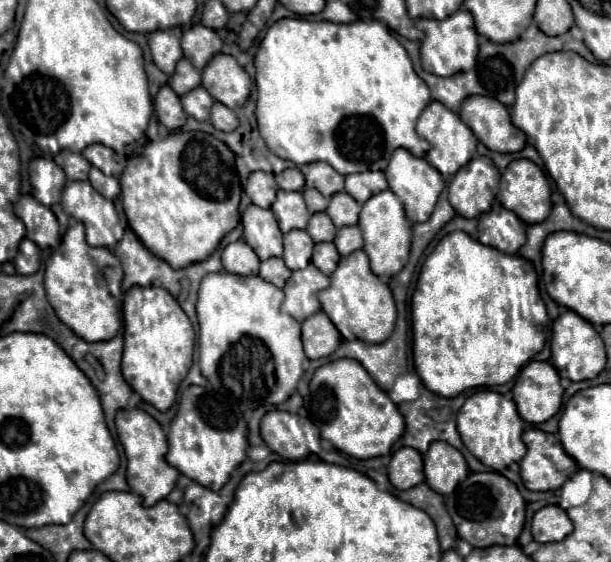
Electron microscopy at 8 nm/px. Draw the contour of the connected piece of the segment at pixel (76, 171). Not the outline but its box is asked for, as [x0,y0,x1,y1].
[55,149,91,181]

